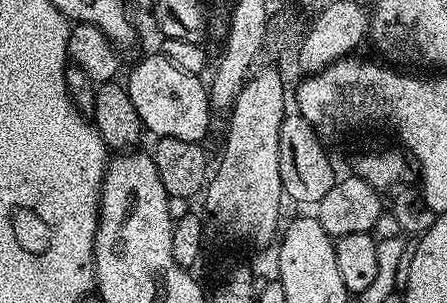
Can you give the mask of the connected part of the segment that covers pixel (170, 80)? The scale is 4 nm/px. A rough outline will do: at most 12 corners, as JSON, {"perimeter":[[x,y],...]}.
{"perimeter":[[160,52],[124,82],[155,139],[202,142],[210,92]]}

